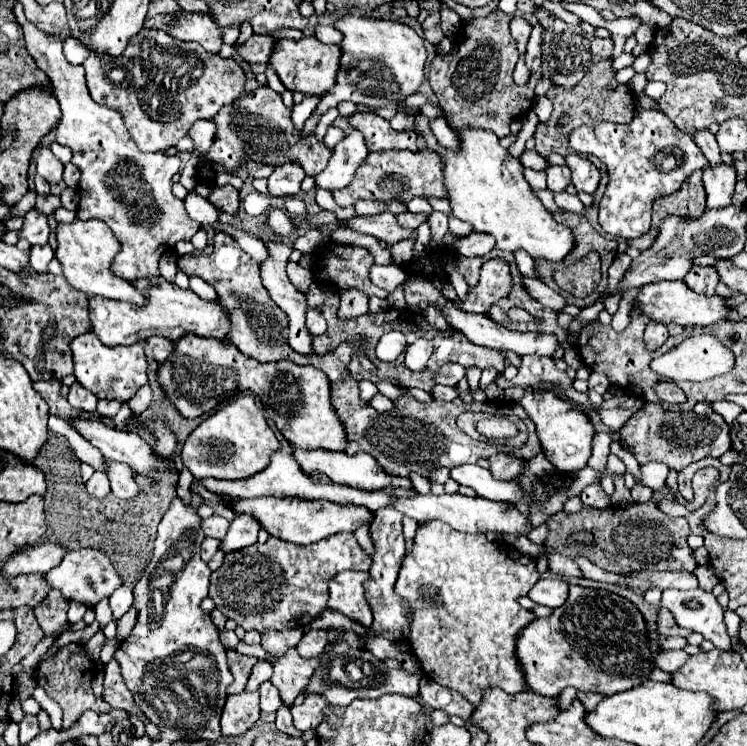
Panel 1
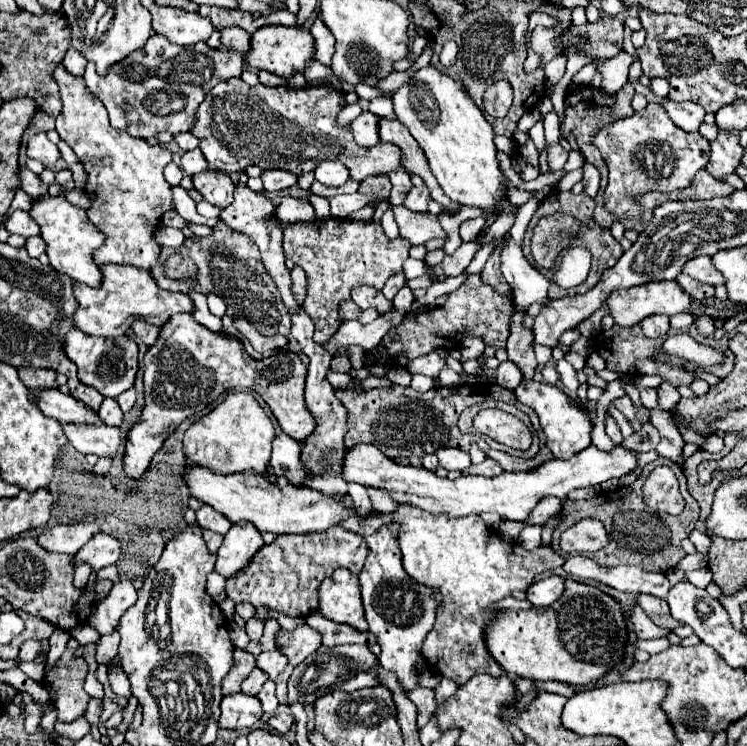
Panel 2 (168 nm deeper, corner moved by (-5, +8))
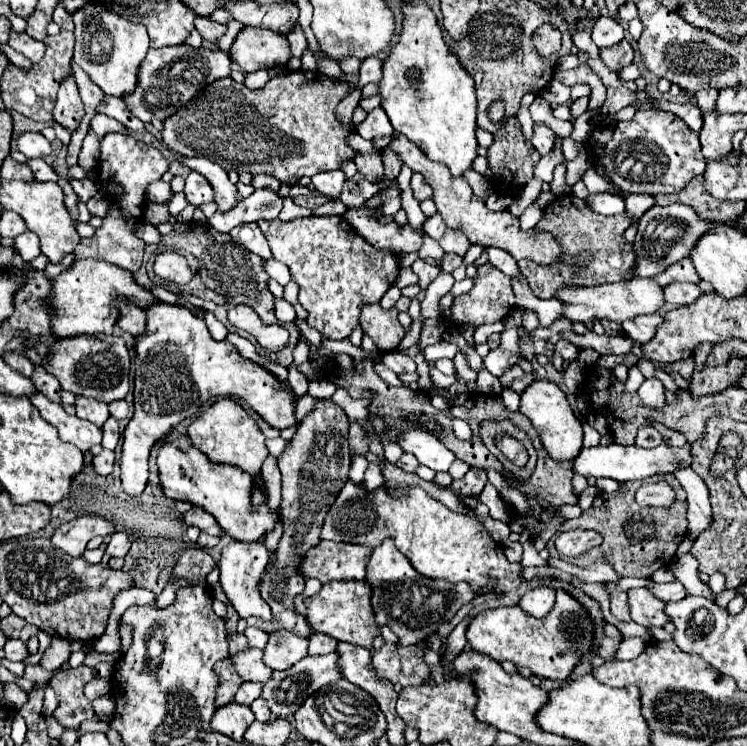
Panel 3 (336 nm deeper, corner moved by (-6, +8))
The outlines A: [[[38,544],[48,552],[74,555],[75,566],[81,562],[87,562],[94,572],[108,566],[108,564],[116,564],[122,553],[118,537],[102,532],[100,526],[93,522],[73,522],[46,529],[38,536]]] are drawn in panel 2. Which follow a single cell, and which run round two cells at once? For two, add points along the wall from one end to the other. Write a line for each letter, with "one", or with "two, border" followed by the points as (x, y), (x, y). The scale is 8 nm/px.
A: two, border (101, 531), (87, 543), (73, 554)

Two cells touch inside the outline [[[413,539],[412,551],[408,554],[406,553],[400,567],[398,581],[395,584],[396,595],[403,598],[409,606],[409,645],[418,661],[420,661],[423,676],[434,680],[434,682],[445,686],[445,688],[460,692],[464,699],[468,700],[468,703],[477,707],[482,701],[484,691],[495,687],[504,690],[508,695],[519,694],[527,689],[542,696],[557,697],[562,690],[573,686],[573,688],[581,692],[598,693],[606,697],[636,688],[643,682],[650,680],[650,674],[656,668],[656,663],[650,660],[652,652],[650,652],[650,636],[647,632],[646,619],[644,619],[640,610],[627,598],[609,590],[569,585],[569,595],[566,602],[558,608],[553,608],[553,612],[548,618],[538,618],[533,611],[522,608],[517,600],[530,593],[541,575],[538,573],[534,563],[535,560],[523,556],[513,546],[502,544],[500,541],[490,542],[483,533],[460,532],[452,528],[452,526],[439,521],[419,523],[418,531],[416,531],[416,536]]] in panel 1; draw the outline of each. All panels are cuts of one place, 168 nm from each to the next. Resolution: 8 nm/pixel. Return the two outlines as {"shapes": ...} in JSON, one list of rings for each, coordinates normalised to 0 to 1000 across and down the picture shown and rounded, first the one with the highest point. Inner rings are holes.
{"shapes":[[[[578,698],[573,701],[561,701],[560,712],[554,723],[554,731],[549,741],[544,741],[541,752],[538,752],[533,779],[529,783],[530,798],[539,802],[548,812],[548,865],[550,871],[554,873],[560,886],[562,886],[564,899],[566,906],[573,910],[581,912],[585,917],[596,920],[596,922],[604,922],[616,928],[621,933],[627,942],[631,942],[636,948],[645,940],[648,926],[667,921],[680,932],[695,930],[705,924],[705,912],[703,912],[701,898],[696,891],[696,885],[692,885],[691,879],[691,861],[692,854],[696,853],[696,847],[707,839],[715,830],[718,823],[714,819],[699,815],[693,808],[693,802],[705,799],[710,791],[715,787],[715,783],[720,780],[724,773],[718,761],[716,751],[705,748],[691,739],[684,731],[672,729],[672,727],[656,727],[651,717],[647,714],[625,714],[616,713],[594,700]]],[[[762,784],[760,803],[752,812],[740,815],[734,828],[719,827],[696,847],[691,879],[701,898],[705,925],[734,934],[746,934],[763,920],[778,928],[819,933],[870,912],[870,903],[878,895],[877,886],[870,885],[870,853],[857,818],[829,796],[776,784]]]]}

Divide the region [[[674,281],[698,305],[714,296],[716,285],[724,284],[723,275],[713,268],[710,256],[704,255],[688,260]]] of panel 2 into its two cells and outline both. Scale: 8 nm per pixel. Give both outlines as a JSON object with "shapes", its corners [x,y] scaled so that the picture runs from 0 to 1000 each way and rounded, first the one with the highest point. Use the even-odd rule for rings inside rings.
{"shapes":[[[[936,342],[921,349],[913,359],[913,367],[956,385],[969,381],[968,369],[960,365],[959,359],[954,359],[950,343]]],[[[909,366],[906,374],[902,377],[906,378],[909,386],[912,386],[917,394],[921,394],[928,403],[932,403],[934,409],[940,409],[942,402],[952,399],[957,394],[956,383],[928,375],[928,373],[924,373],[918,367]]]]}

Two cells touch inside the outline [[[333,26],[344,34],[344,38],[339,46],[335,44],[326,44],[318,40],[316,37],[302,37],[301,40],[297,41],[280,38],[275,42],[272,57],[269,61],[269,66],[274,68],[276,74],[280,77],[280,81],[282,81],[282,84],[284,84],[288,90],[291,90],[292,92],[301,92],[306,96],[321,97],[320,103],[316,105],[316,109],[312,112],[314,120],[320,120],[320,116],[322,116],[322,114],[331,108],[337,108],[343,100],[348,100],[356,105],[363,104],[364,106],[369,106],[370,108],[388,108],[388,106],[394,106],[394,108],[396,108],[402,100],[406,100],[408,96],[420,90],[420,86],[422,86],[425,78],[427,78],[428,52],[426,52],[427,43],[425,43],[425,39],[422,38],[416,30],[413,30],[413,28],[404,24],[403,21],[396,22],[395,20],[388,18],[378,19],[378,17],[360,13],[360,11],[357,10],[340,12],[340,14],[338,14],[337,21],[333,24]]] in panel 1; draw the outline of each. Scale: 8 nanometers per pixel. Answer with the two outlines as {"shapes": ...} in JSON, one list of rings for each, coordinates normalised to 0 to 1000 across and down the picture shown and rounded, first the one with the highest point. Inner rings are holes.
{"shapes":[[[[478,13],[455,16],[446,35],[461,46],[454,59],[455,97],[451,97],[450,114],[430,130],[418,150],[420,161],[428,161],[431,153],[451,145],[459,134],[495,145],[530,145],[538,134],[562,121],[572,105],[573,70],[569,52],[557,40],[539,28],[506,25]]],[[[404,50],[403,54],[371,52],[360,88],[375,103],[378,113],[391,123],[410,129],[434,130],[450,114],[451,97],[455,97],[455,63],[436,59],[423,50]]]]}

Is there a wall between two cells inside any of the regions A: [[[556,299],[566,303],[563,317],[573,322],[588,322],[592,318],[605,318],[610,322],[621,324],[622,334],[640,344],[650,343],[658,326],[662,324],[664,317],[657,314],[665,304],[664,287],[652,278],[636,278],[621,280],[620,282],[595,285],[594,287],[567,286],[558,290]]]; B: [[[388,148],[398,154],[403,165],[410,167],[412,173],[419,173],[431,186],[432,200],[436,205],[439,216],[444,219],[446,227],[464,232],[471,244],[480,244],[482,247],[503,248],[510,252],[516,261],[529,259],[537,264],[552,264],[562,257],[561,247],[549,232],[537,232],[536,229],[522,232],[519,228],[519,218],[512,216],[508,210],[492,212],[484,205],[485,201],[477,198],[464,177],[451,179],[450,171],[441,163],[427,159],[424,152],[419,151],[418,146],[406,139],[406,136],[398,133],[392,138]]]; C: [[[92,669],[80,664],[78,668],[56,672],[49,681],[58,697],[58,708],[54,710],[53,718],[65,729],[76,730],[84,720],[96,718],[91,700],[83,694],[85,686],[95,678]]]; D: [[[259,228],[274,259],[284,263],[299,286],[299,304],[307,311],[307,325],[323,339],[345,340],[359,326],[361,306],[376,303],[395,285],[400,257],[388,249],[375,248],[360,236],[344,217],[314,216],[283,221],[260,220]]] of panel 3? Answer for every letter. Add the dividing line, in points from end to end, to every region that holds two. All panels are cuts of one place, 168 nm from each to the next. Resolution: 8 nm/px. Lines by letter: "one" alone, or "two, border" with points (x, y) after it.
A: two, border (656, 313), (637, 315), (627, 319), (621, 325)
B: one
C: one
D: one

